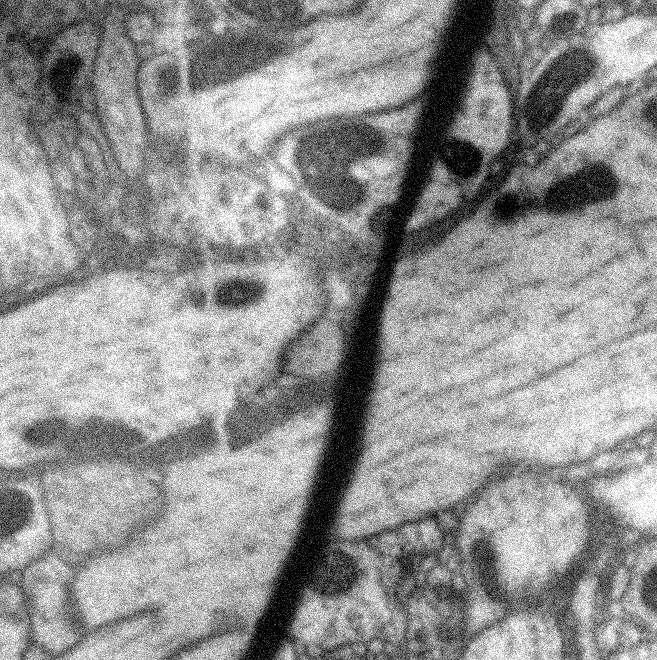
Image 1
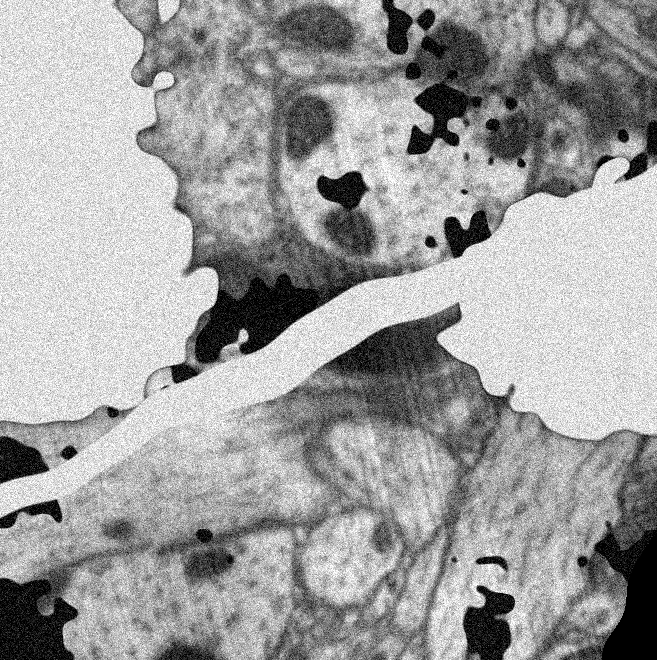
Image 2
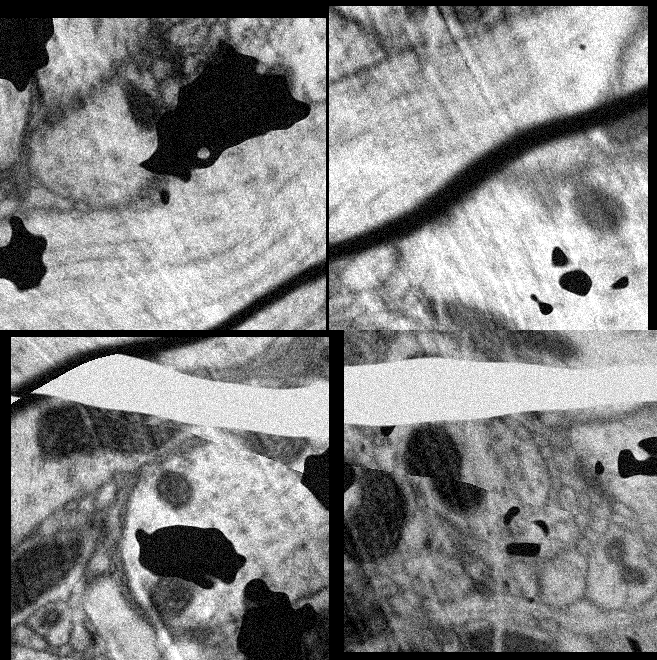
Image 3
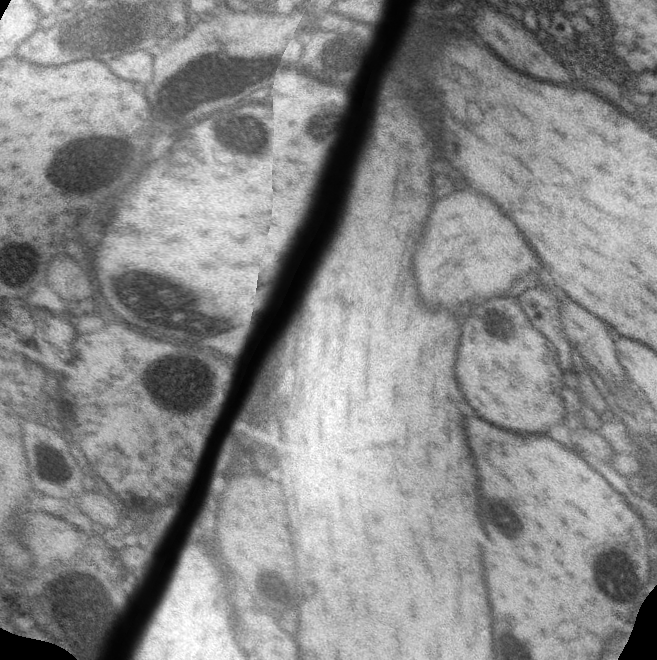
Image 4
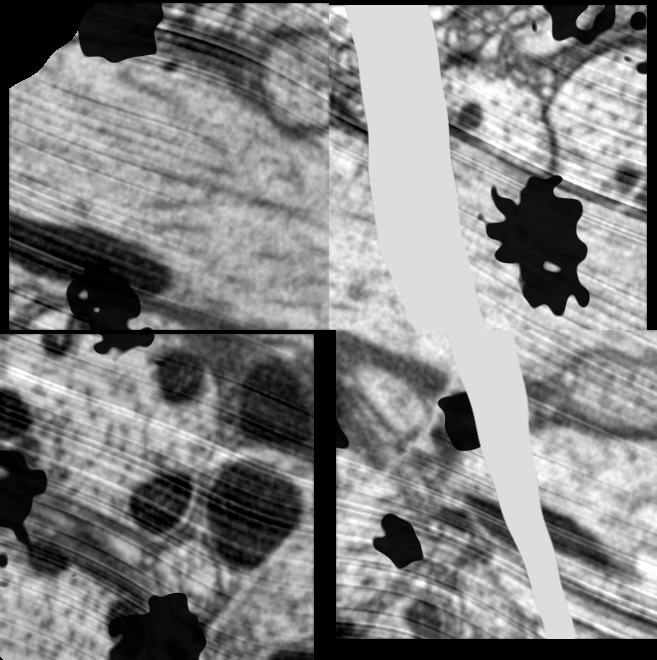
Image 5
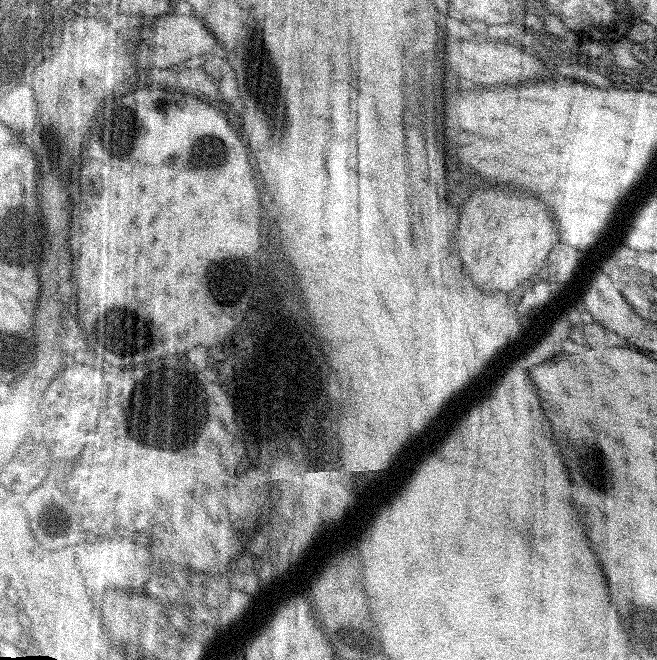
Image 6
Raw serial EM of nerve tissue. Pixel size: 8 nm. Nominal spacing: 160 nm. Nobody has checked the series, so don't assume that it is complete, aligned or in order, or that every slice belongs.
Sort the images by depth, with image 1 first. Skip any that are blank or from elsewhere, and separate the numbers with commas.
1, 3, 5, 6, 4, 2

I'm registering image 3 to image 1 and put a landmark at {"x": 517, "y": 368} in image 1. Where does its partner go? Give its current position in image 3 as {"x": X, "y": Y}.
{"x": 103, "y": 284}

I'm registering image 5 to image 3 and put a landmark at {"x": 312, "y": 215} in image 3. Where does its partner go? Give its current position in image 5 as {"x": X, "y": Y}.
{"x": 351, "y": 229}

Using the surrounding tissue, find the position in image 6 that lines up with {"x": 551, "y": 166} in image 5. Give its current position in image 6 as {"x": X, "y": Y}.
{"x": 560, "y": 387}

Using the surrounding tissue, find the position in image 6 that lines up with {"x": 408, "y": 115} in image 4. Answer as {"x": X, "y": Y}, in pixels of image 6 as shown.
{"x": 378, "y": 152}

